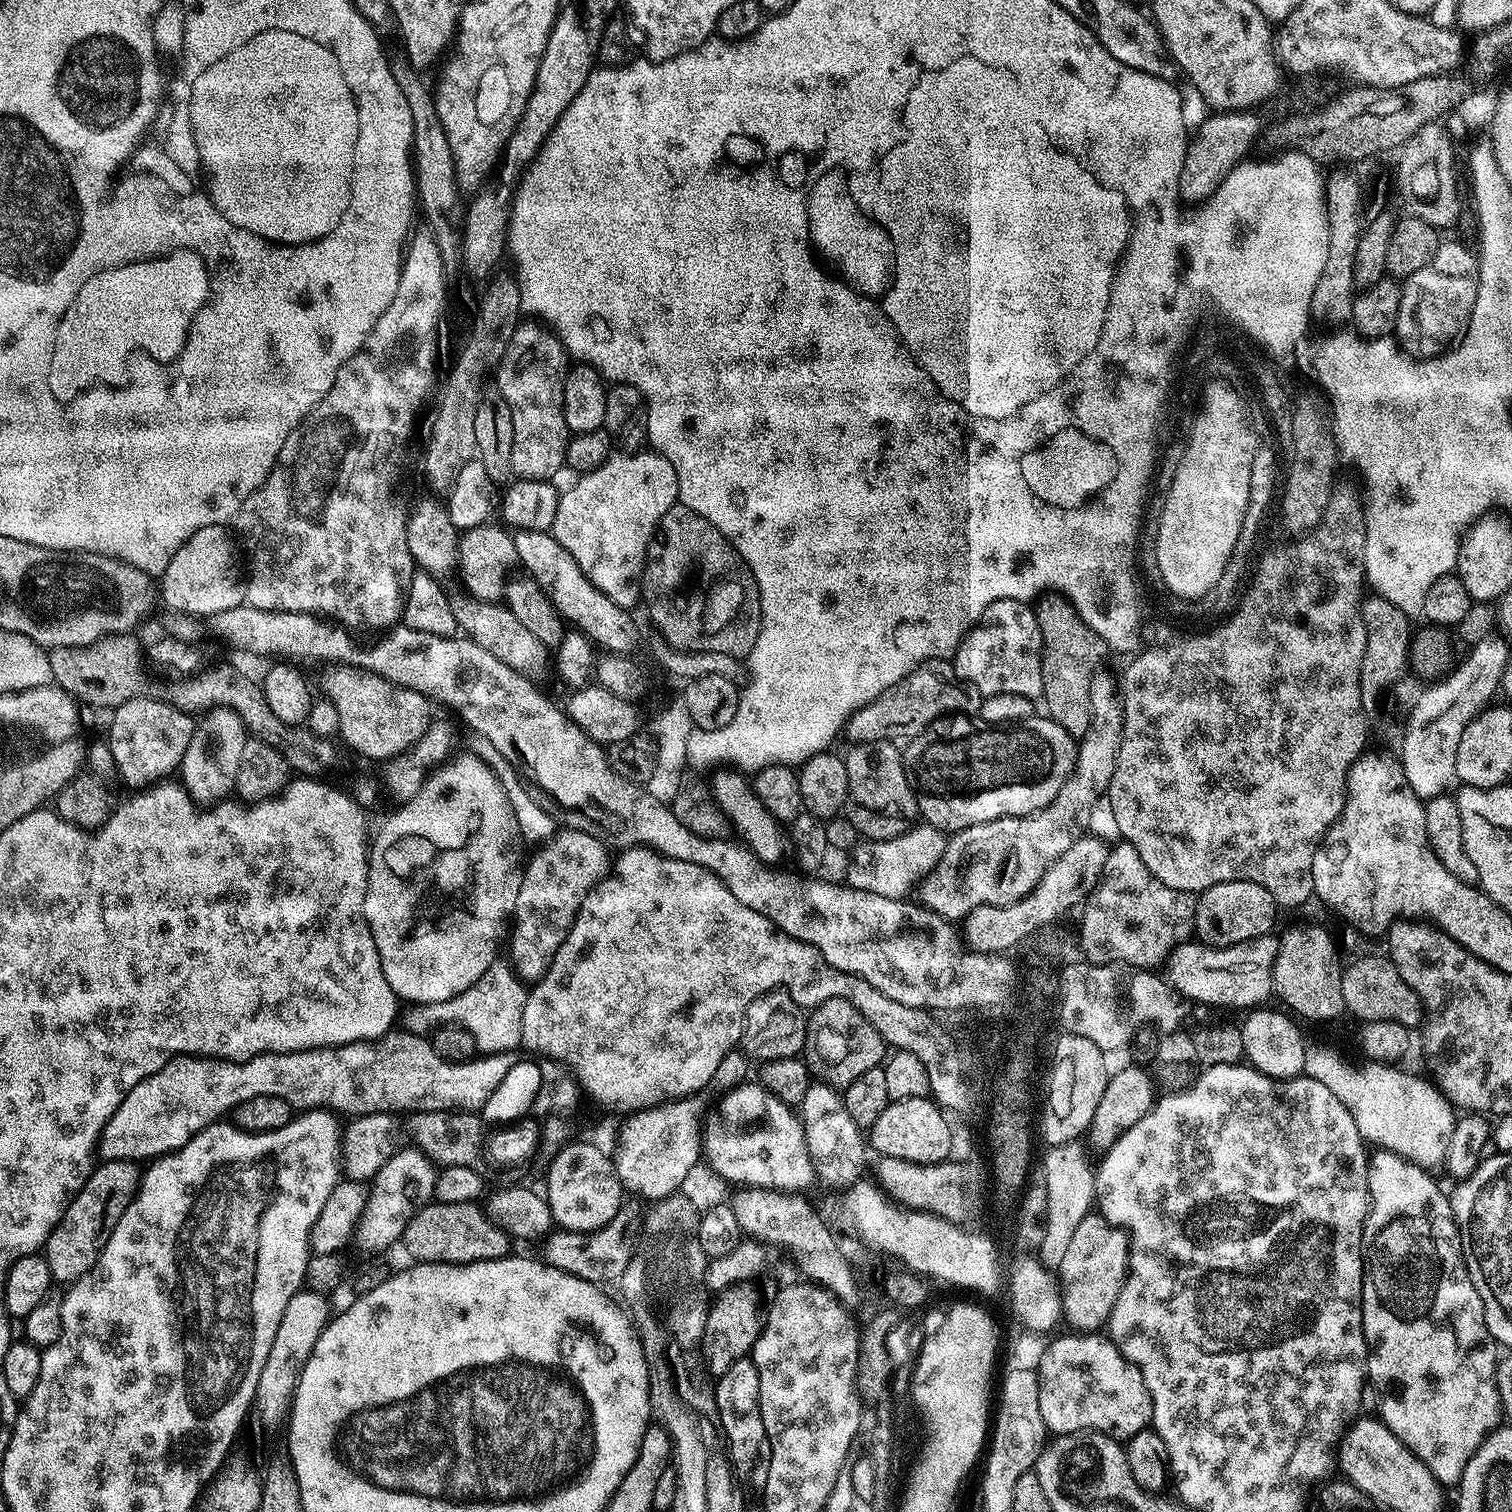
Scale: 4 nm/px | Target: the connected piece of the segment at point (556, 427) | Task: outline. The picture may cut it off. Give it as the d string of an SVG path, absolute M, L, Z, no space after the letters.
M521 323L510 338L506 354L502 354L494 369L494 384L506 400L506 405L510 406L513 419L514 438L510 459L512 476L521 480L551 481L552 475L560 467L565 467L570 441L562 406L564 373L570 367L570 356L564 351L555 332L532 324Z

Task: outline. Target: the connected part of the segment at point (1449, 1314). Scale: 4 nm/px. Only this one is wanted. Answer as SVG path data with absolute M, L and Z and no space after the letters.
M1376 1150L1368 1157L1368 1194L1370 1203L1368 1216L1364 1220L1364 1289L1362 1290L1362 1318L1364 1319L1364 1341L1368 1344L1367 1379L1376 1387L1381 1396L1379 1419L1390 1431L1401 1440L1410 1451L1434 1474L1434 1478L1442 1486L1459 1485L1462 1474L1474 1458L1478 1446L1491 1432L1502 1424L1500 1395L1496 1389L1496 1366L1498 1363L1498 1345L1492 1339L1484 1317L1484 1303L1474 1290L1474 1282L1464 1265L1464 1254L1460 1251L1460 1227L1452 1217L1452 1201L1447 1191L1436 1185L1431 1171L1420 1168L1416 1164L1404 1160L1396 1152Z

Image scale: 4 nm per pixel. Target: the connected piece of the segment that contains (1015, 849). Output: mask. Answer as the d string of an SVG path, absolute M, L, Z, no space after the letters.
M1097 670L1090 678L1090 726L1086 734L1079 737L1076 765L1072 767L1072 774L1062 786L1062 790L1058 790L1054 802L1028 816L1003 816L1001 820L982 822L955 833L949 839L942 858L938 858L938 866L934 866L934 870L930 870L930 874L924 877L919 885L919 899L923 907L937 912L949 922L960 922L970 910L978 906L1010 906L1023 896L1029 896L1042 874L1046 874L1048 867L1055 860L1059 860L1062 854L1066 854L1066 850L1070 850L1075 840L1085 835L1087 828L1084 827L1091 822L1096 803L1105 799L1110 778L1114 778L1114 766L1124 729L1124 706L1118 691L1117 677L1114 678L1104 671Z

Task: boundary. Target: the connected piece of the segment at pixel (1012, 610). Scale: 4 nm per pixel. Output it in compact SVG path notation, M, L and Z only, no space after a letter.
M1022 600L990 602L950 660L956 677L974 685L981 697L990 694L1022 694L1034 702L1043 697L1042 636L1031 603Z

